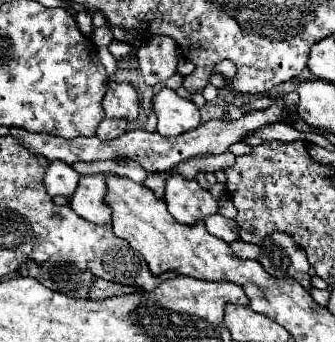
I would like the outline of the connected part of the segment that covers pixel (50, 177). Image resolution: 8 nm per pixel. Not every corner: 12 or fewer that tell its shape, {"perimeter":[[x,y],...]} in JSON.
{"perimeter":[[49,161],[43,183],[51,197],[69,197],[79,173]]}

